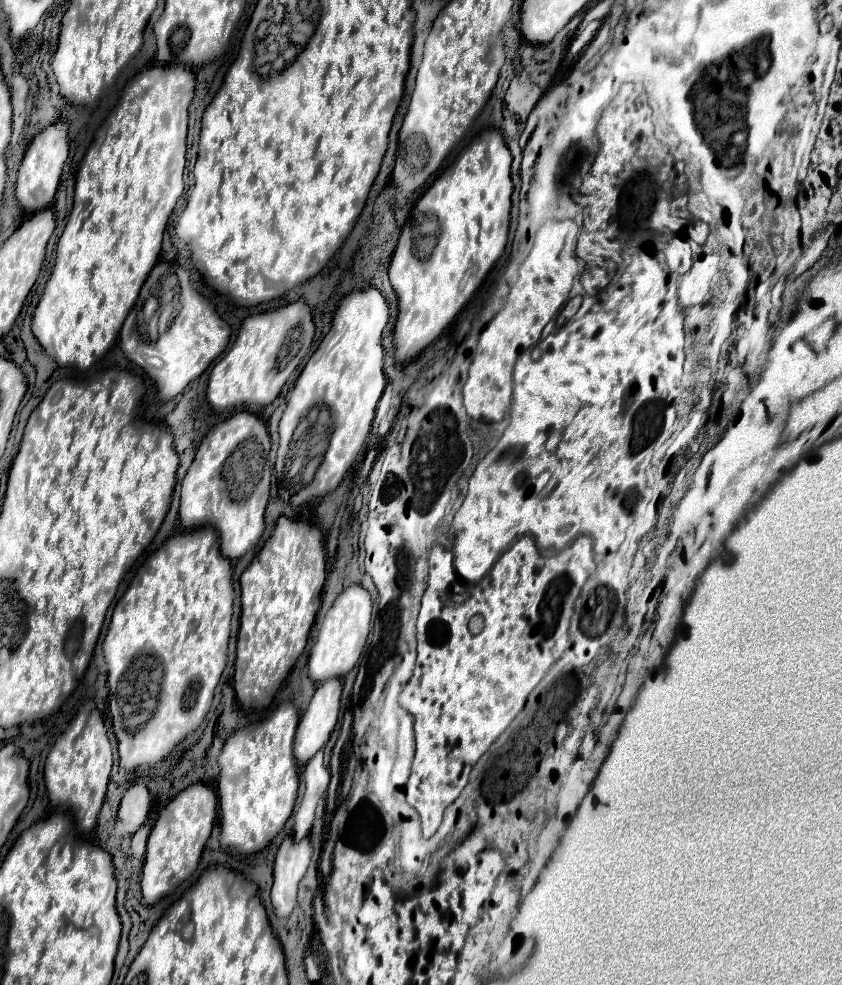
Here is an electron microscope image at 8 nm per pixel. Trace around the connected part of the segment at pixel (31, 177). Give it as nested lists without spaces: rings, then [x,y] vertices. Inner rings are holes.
[[[56,122],[48,126],[32,140],[20,164],[18,180],[14,188],[14,196],[26,212],[40,212],[48,208],[48,204],[52,204],[56,188],[60,184],[60,174],[62,174],[62,166],[66,158],[68,158],[68,124],[66,122]]]

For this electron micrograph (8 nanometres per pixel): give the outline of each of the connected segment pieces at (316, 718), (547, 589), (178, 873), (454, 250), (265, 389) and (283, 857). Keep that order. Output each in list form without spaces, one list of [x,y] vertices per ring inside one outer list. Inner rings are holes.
[[[326,680],[316,688],[310,706],[300,718],[298,732],[294,738],[294,756],[300,766],[304,766],[330,738],[340,712],[342,682]]]
[[[524,536],[516,540],[504,552],[504,556],[498,558],[488,576],[478,584],[458,580],[452,564],[452,552],[442,546],[432,548],[428,564],[428,588],[422,596],[422,608],[418,616],[418,660],[410,682],[400,694],[400,706],[416,718],[416,758],[406,784],[406,800],[422,818],[424,838],[430,838],[438,830],[446,806],[460,796],[476,760],[516,718],[528,694],[544,678],[548,668],[564,654],[564,650],[570,648],[568,624],[572,606],[582,584],[596,568],[592,540],[588,536],[576,538],[560,554],[548,558],[540,556],[530,536]],[[452,592],[466,592],[466,600],[462,604],[446,604],[444,598]],[[474,614],[482,614],[486,620],[486,626],[480,634],[470,634],[468,630],[468,622]]]
[[[192,784],[184,788],[170,804],[160,812],[148,838],[146,864],[142,868],[142,902],[158,902],[162,896],[178,888],[198,868],[206,840],[210,838],[216,818],[216,794],[206,784]]]
[[[486,130],[462,152],[456,164],[436,178],[404,224],[388,270],[398,294],[398,320],[394,326],[394,358],[398,364],[408,364],[442,334],[502,256],[514,188],[510,164],[512,154],[502,132]],[[436,216],[440,226],[438,242]]]
[[[298,300],[298,302],[292,302],[292,304],[278,308],[278,310],[248,316],[242,322],[242,328],[238,332],[236,342],[232,344],[232,348],[224,354],[224,358],[220,358],[220,362],[210,372],[206,398],[216,412],[224,412],[224,408],[254,406],[254,404],[268,406],[276,400],[276,396],[280,394],[288,376],[300,364],[298,358],[302,358],[302,352],[300,352],[300,356],[296,356],[294,362],[288,362],[286,366],[278,364],[278,354],[282,350],[282,344],[286,342],[288,332],[302,324],[304,312],[308,314],[310,308],[306,306],[304,300]]]
[[[286,838],[276,854],[274,862],[274,886],[272,886],[272,906],[278,918],[288,918],[296,906],[298,882],[306,874],[312,856],[312,846],[308,838],[296,844]]]

